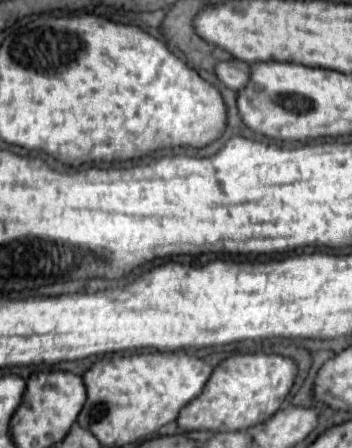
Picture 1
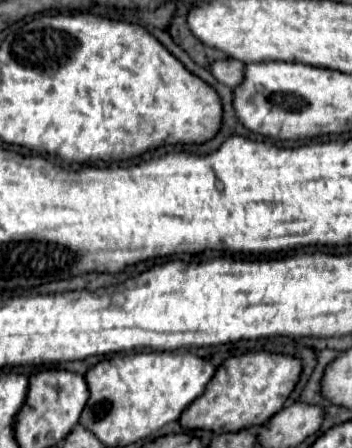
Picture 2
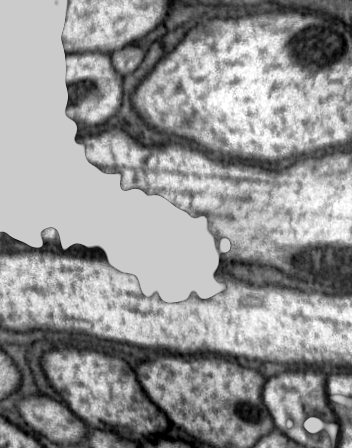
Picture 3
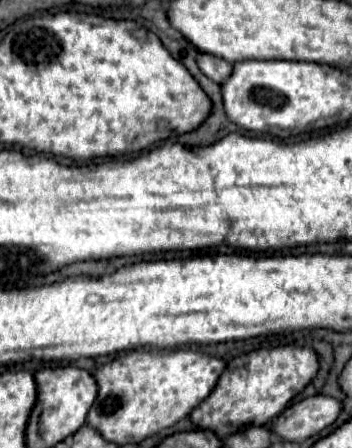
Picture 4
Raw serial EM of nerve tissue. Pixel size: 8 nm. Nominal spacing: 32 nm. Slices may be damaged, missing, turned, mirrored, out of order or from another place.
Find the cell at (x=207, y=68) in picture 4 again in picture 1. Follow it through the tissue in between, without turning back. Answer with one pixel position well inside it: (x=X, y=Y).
(x=234, y=74)

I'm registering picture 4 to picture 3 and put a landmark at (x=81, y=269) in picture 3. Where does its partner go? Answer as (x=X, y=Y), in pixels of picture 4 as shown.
(x=272, y=271)

